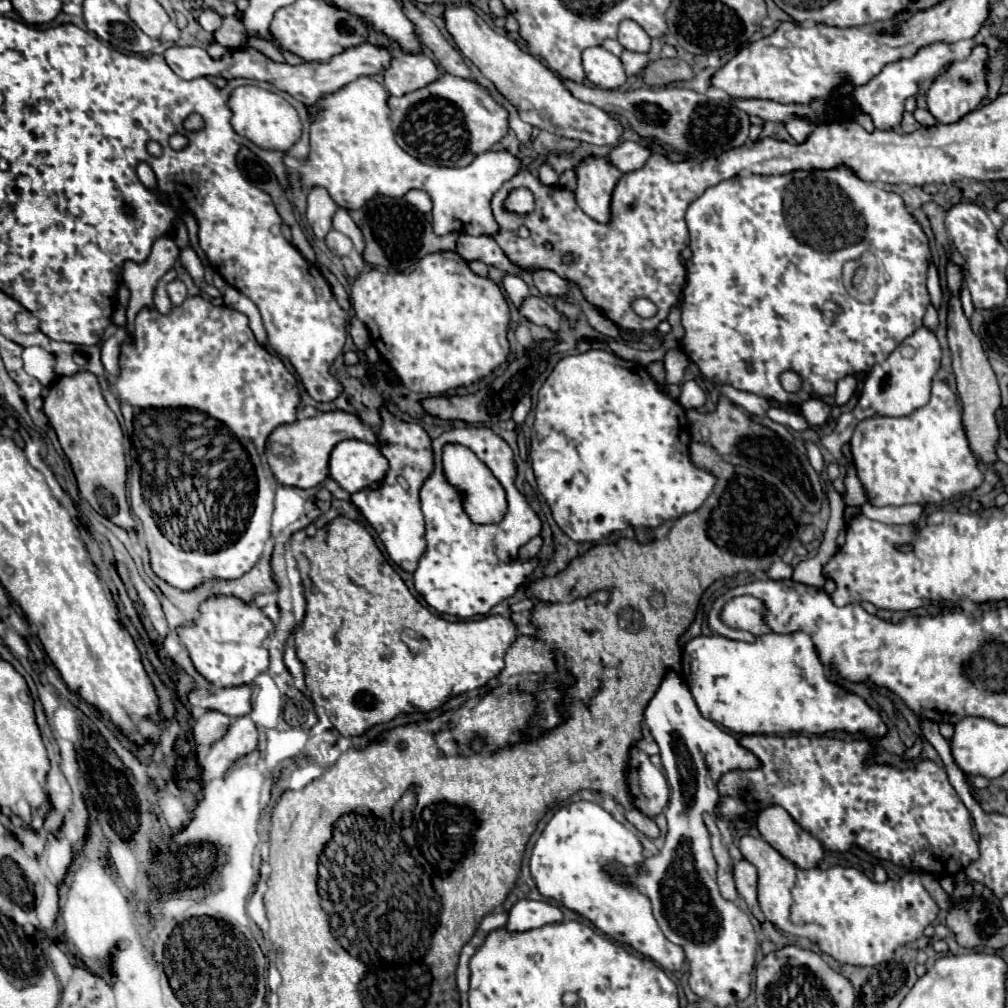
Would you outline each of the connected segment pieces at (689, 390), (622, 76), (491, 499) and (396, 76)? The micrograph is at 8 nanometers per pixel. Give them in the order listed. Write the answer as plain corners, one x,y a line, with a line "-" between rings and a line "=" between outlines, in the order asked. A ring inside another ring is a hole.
686,381
682,385
682,393
680,393
680,399
678,403
688,411
688,409
700,409
704,407
706,403
706,397
704,397
704,391
698,387
696,381
=
590,47
582,53
582,65
586,79
600,89
618,89
626,83
626,71
614,53
604,47
=
446,443
442,449
442,467
446,481
460,493
464,499
464,511
476,525
492,525
500,523
506,513
506,491
500,485
500,481
494,477
494,473
464,445
458,443
=
406,55
406,59
396,59
392,67
384,73
386,89
400,97
408,91
416,91
438,79
438,65
426,55

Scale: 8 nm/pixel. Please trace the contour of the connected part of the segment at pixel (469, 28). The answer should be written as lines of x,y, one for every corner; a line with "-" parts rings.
448,7
444,11
444,23
460,53
468,57
494,85
496,89
518,109
520,119
532,127
550,131
560,137
586,141
592,145
618,145
622,141
624,125
608,115
604,109
576,99
560,77
548,69
540,59
522,51
508,35
490,27
472,7

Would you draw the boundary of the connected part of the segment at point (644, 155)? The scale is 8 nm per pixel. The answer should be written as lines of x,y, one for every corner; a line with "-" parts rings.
622,141
618,147
612,149
612,153
608,155
608,159
622,171
622,173
628,173
628,171
634,171
634,169
640,169
646,159
650,157
650,149
646,149
644,145
636,143
636,141

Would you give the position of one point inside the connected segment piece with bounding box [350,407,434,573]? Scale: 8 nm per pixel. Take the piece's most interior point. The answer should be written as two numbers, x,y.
391,506

